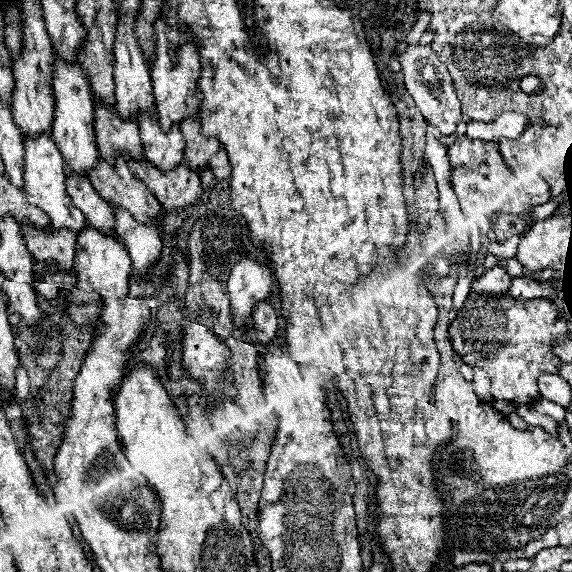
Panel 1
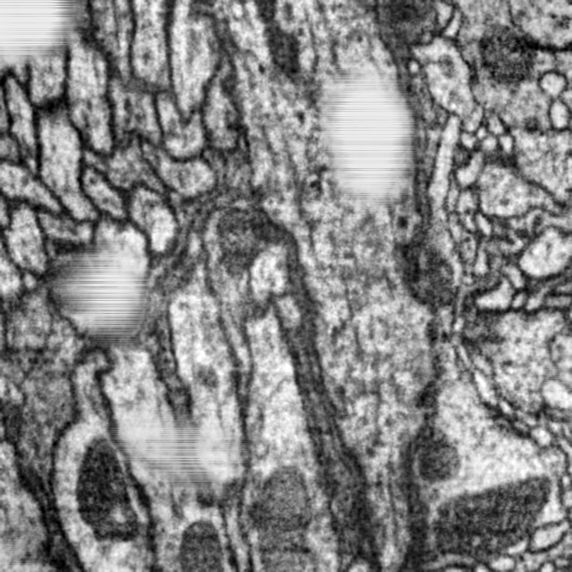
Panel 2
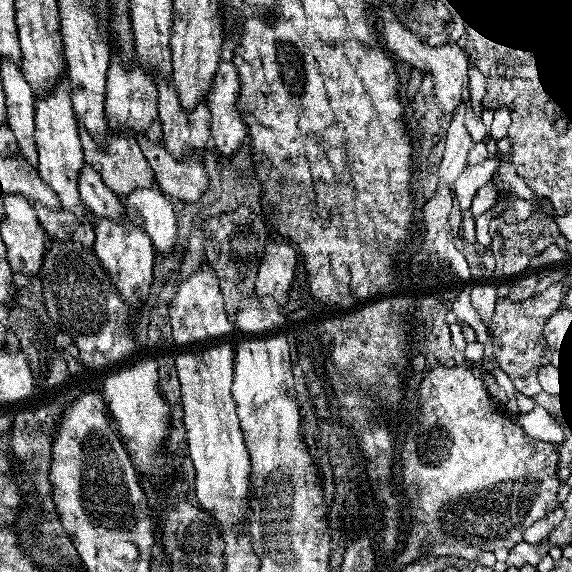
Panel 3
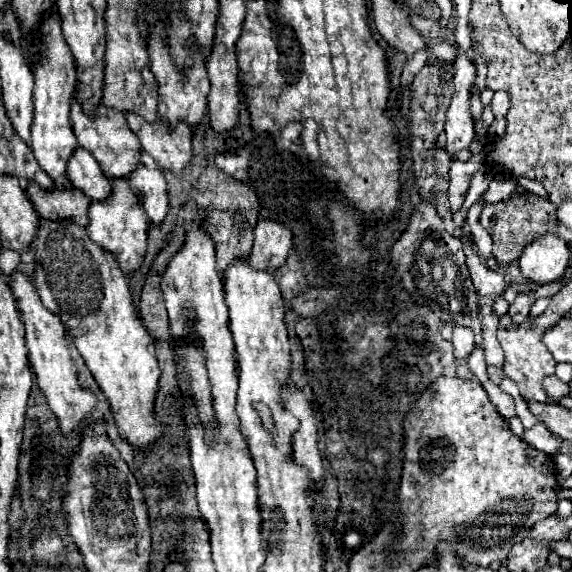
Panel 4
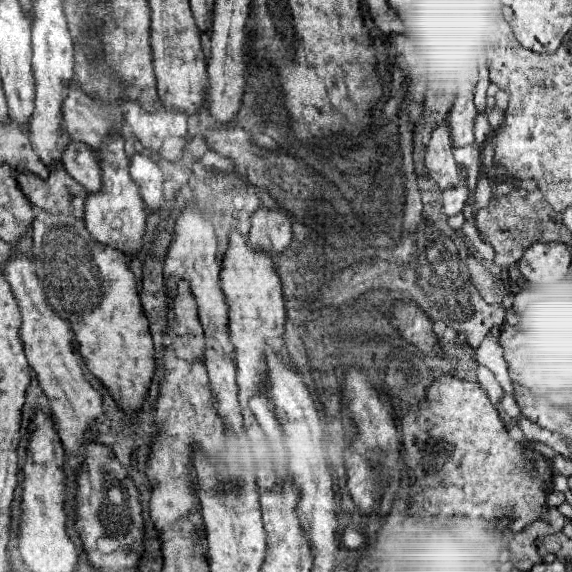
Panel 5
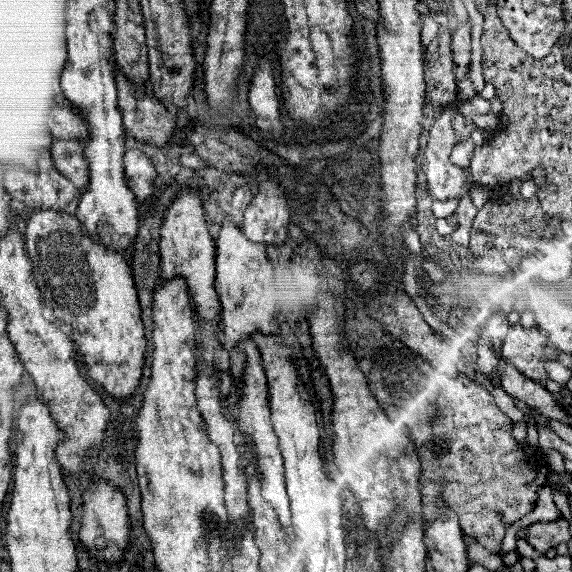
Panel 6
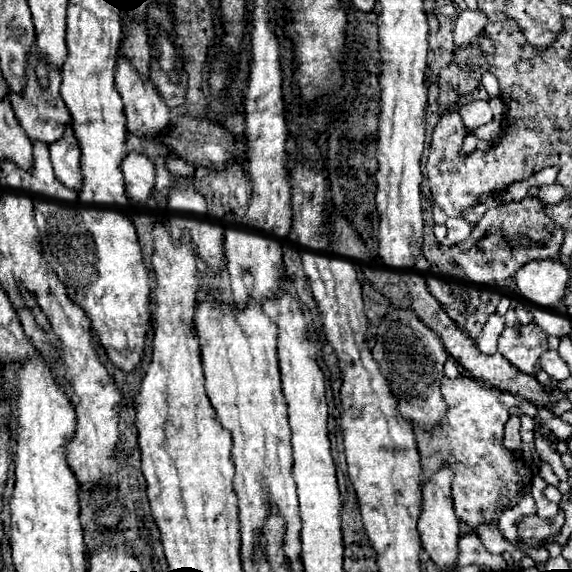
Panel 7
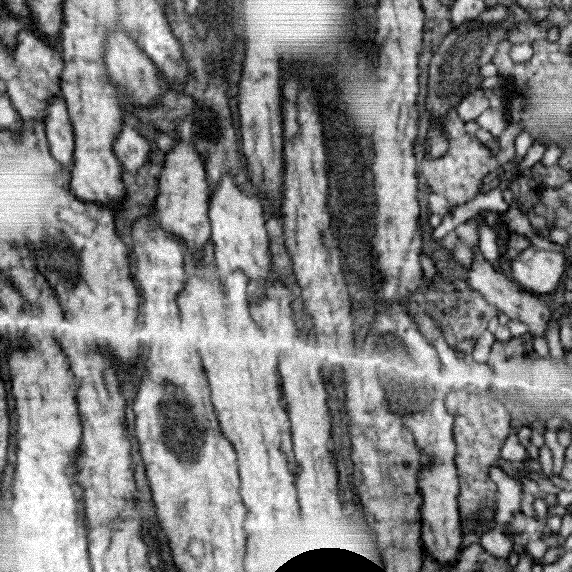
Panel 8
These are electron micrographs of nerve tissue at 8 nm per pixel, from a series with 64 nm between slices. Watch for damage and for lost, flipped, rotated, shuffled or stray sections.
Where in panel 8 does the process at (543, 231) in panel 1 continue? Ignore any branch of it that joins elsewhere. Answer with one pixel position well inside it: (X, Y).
(538, 271)

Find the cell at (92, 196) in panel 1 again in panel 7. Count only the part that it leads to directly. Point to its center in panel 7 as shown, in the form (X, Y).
(65, 152)

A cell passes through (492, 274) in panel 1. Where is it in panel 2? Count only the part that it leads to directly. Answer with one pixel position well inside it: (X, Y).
(495, 302)

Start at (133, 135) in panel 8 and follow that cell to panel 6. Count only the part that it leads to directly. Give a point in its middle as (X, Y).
(140, 176)

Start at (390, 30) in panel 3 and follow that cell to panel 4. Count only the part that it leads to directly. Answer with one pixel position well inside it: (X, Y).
(392, 21)

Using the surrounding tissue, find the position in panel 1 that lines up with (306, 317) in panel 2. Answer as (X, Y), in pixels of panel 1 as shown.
(286, 318)

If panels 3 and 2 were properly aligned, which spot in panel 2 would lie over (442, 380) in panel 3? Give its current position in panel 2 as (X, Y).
(446, 393)

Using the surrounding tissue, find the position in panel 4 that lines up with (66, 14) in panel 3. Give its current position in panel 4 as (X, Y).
(65, 10)

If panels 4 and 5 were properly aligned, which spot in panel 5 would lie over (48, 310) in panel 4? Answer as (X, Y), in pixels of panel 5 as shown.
(48, 310)

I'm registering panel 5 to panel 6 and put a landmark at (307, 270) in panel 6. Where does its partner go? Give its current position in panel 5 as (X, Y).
(312, 264)

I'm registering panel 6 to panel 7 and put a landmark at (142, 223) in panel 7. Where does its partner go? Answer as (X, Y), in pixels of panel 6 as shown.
(133, 247)

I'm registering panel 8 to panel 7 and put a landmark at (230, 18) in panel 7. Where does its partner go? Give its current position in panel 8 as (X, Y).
(226, 6)

